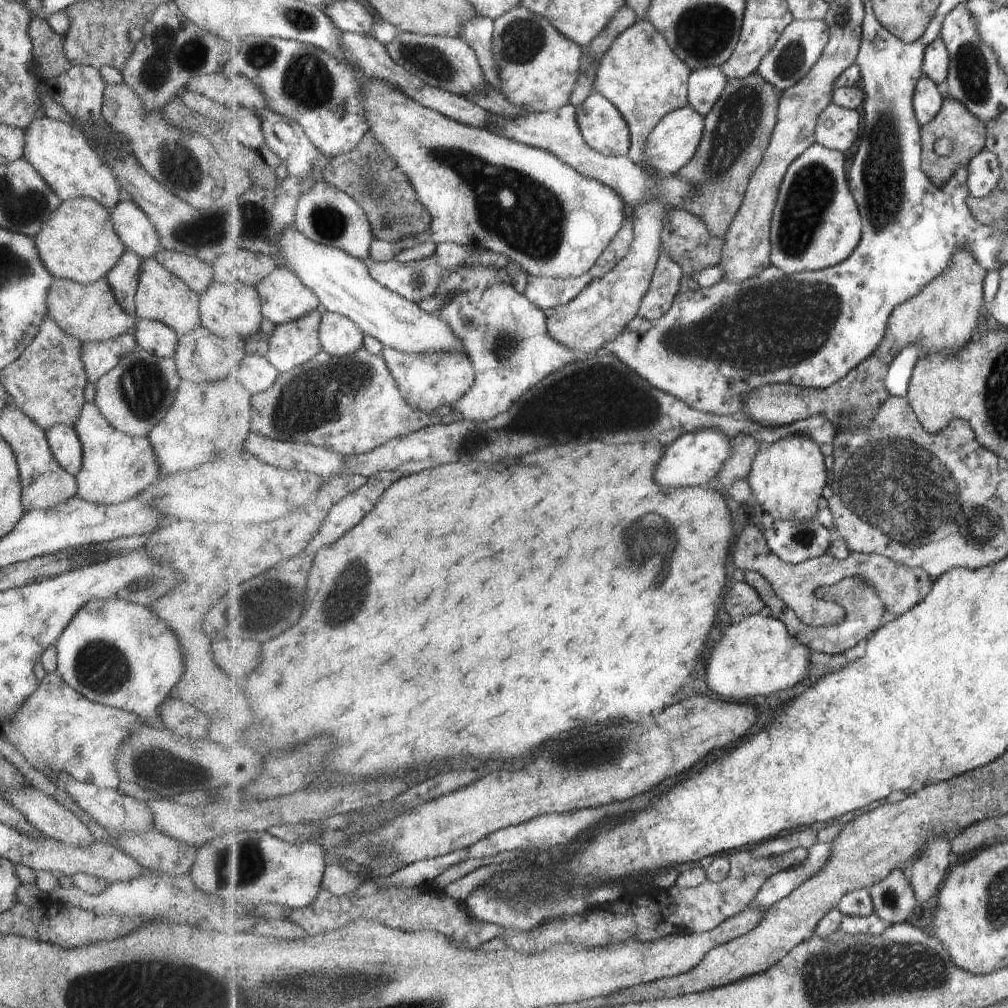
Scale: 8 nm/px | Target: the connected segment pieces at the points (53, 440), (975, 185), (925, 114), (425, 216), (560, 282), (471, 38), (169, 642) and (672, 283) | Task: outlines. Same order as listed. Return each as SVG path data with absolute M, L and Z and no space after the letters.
M59 423L49 427L44 433L57 464L65 472L75 476L80 467L82 450L74 428Z
M985 150L967 166L969 172L970 194L976 199L986 199L997 190L1002 181L1000 160L994 152Z
M925 76L916 86L914 109L922 126L929 124L941 112L944 97L937 85L931 77Z
M371 129L366 132L357 148L351 153L343 154L343 158L337 158L337 174L337 186L341 190L347 190L359 202L359 206L367 210L375 236L382 241L395 243L404 236L419 237L432 229L434 220L430 210L418 197L410 178L375 138Z
M592 274L572 279L528 275L525 296L544 311L572 301L592 280Z
M477 15L463 24L460 32L460 37L468 42L476 52L486 82L500 90L500 71L496 68L496 60L492 51L494 20L485 15Z
M91 599L71 617L54 645L55 672L67 686L91 702L131 711L140 716L147 727L165 730L157 708L182 677L184 660L175 633L149 606L119 599Z
M660 255L651 286L638 310L639 318L654 321L663 318L671 310L674 298L682 287L679 284L683 272L681 265L671 255Z

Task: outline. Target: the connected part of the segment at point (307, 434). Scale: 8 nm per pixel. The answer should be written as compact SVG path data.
M365 347L344 357L321 351L309 362L281 374L275 388L253 396L253 432L282 441L315 445L345 457L371 452L394 438L407 436L430 425L433 425L433 417L406 401L381 353L372 354Z

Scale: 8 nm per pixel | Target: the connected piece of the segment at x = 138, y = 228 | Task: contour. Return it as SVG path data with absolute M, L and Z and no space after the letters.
M119 200L109 210L118 239L138 257L152 257L158 248L155 227L145 213L129 200Z

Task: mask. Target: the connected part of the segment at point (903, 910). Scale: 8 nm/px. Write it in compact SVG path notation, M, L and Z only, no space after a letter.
M894 870L883 882L867 888L874 904L874 914L888 926L906 923L919 910L909 875Z

